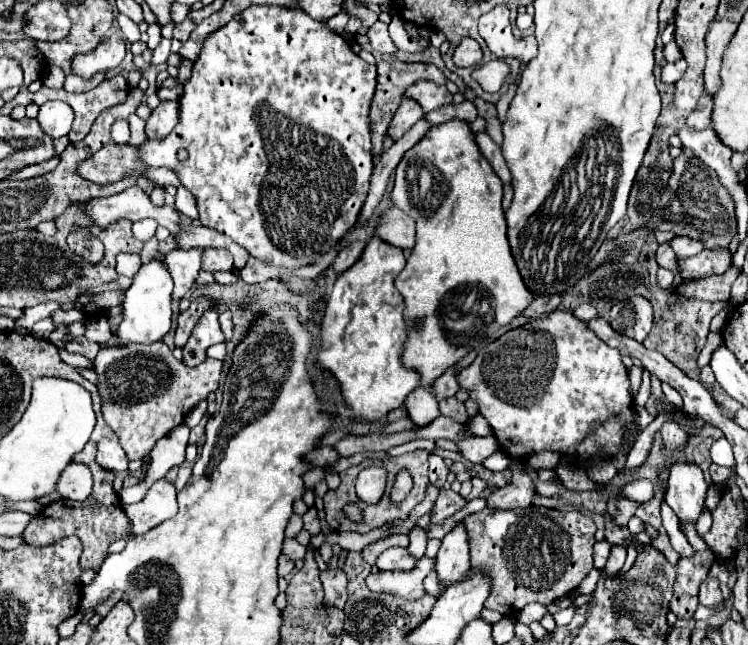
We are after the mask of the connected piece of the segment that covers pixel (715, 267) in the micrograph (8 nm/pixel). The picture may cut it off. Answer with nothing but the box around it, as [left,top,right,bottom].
[678,249,732,281]

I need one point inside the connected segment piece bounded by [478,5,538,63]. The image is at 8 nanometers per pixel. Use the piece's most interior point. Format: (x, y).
(495, 29)

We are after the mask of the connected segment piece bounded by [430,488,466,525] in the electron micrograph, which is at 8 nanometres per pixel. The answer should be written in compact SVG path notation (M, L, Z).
M441 488L439 496L433 507L433 516L430 521L430 525L437 525L443 522L446 517L454 515L458 509L462 509L466 505L466 501L454 493L451 488Z

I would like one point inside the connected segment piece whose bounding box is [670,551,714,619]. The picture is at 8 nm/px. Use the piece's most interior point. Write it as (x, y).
(692, 571)

